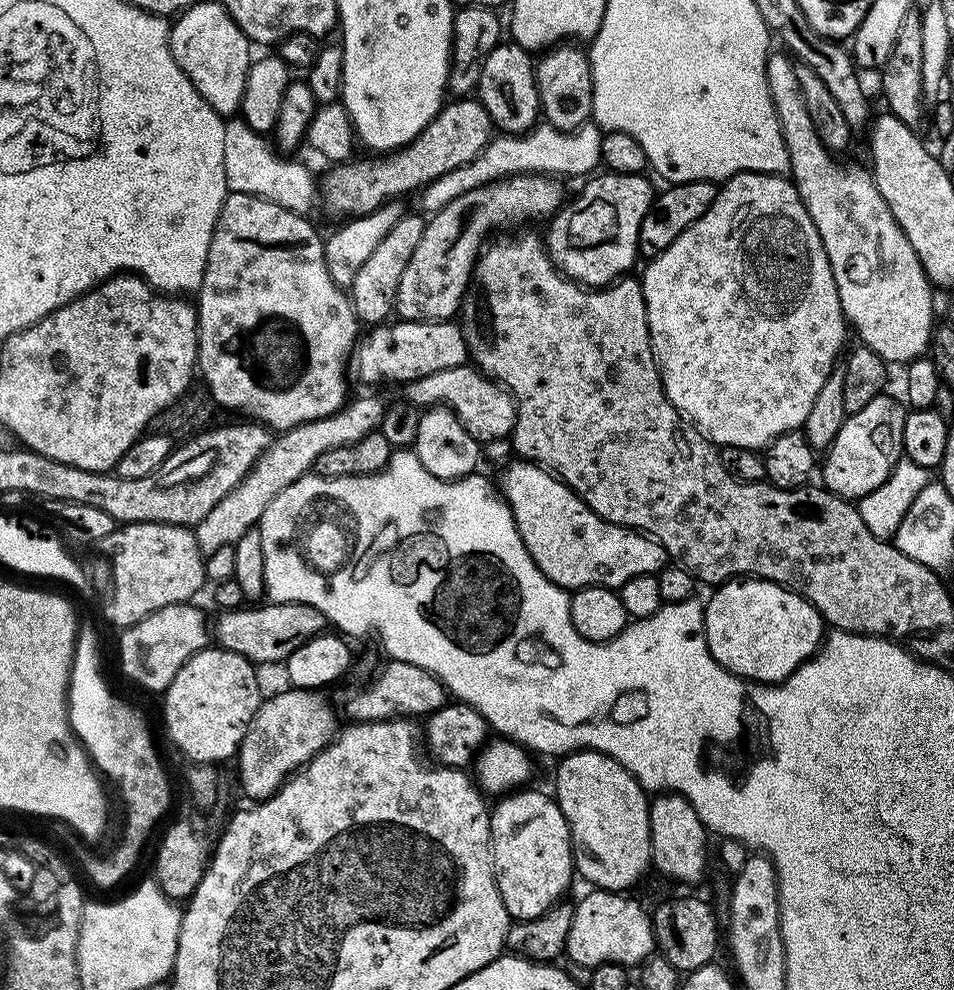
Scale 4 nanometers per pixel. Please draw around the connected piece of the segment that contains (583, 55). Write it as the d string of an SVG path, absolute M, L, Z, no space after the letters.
M572 42L553 46L547 49L534 64L543 119L550 127L566 132L573 132L592 120L592 103L594 102L592 61L585 49L583 52L575 46L577 45Z

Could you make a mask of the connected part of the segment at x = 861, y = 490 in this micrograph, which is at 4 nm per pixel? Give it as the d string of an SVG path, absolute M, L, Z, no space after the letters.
M881 394L874 398L874 402L862 406L862 410L849 414L842 430L838 430L834 442L826 449L828 457L822 460L823 487L843 496L845 500L859 502L872 490L877 490L878 486L886 482L902 457L902 426L906 408L903 403L900 405L894 397L888 395Z

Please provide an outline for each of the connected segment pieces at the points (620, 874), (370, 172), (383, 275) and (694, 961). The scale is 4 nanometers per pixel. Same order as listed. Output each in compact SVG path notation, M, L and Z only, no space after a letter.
M581 750L570 752L559 761L556 768L556 792L554 799L568 823L572 835L574 868L589 880L591 887L606 892L623 893L632 890L636 883L652 868L650 850L649 793L644 791L634 777L614 758L601 752Z
M456 98L451 102L445 103L438 115L403 148L397 148L379 158L372 158L376 160L360 160L357 164L340 162L329 167L332 169L324 177L321 175L318 180L319 203L321 205L324 203L330 211L337 212L340 218L364 216L397 198L404 198L400 196L406 195L407 192L414 191L413 193L415 193L417 190L427 187L428 184L448 171L466 166L490 143L494 137L494 125L490 114L480 105L479 99Z
M405 214L398 222L394 222L390 234L382 238L382 243L374 249L374 254L370 254L370 259L358 269L358 275L350 289L350 299L357 321L364 323L365 320L368 326L379 326L393 315L402 270L406 270L406 262L410 262L414 249L418 247L426 223L423 215L413 215Z
M676 896L673 900L664 900L656 909L651 909L652 929L656 935L656 948L659 955L664 956L682 974L698 970L702 966L713 963L717 959L716 947L722 944L722 928L718 923L715 907L696 896Z

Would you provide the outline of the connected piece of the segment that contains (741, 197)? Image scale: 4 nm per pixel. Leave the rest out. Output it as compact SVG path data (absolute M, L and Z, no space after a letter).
M739 172L737 176L729 176L719 185L710 210L706 210L698 222L682 230L682 234L678 234L678 238L674 238L674 242L662 250L662 254L651 257L647 264L648 269L642 275L642 287L648 337L656 353L656 367L660 370L666 398L680 411L680 415L689 424L696 425L713 444L724 448L760 450L782 434L803 429L806 414L810 414L810 406L814 406L814 398L818 398L818 390L822 390L826 378L830 378L833 368L841 359L840 347L844 344L846 321L822 238L806 206L800 201L795 183L784 176L771 176L768 172Z

